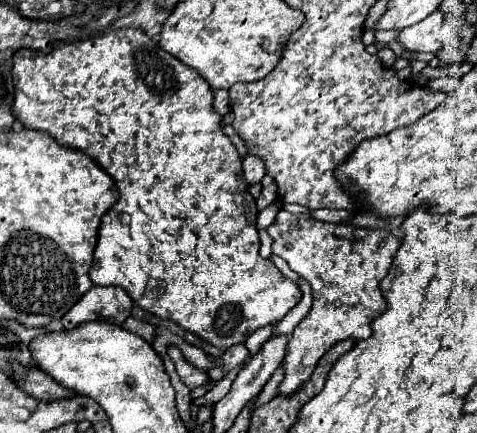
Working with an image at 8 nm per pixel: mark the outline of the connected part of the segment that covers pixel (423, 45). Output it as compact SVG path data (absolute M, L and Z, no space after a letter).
M436 10L430 16L426 16L422 22L400 30L396 40L402 44L402 48L406 48L410 52L432 52L432 54L436 54L442 48L440 26L442 26L442 12Z

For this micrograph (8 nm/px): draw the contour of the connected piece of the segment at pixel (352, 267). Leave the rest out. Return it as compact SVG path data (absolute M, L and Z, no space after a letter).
M280 210L276 214L274 224L268 226L268 234L272 236L272 254L284 258L288 266L300 274L312 288L312 308L306 314L306 318L300 320L300 324L294 328L288 348L282 360L284 378L278 386L278 394L292 394L302 382L306 382L312 374L312 370L318 364L318 358L328 352L334 344L352 338L352 340L366 340L370 338L370 322L380 316L386 310L386 298L380 290L380 280L388 274L392 260L400 248L400 240L384 230L384 228L352 228L344 224L328 224L314 220L310 214L290 214L286 210Z

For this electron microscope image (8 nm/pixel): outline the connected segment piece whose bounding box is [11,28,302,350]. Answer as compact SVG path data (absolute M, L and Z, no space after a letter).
M118 28L78 42L54 42L52 52L34 53L33 60L13 62L12 114L26 128L48 132L58 142L92 156L116 180L120 192L120 200L102 216L90 268L92 282L124 288L142 310L180 324L220 350L246 342L256 328L282 320L302 292L258 254L256 204L246 192L240 154L220 128L220 116L212 106L214 92L204 78L164 52L140 28Z

